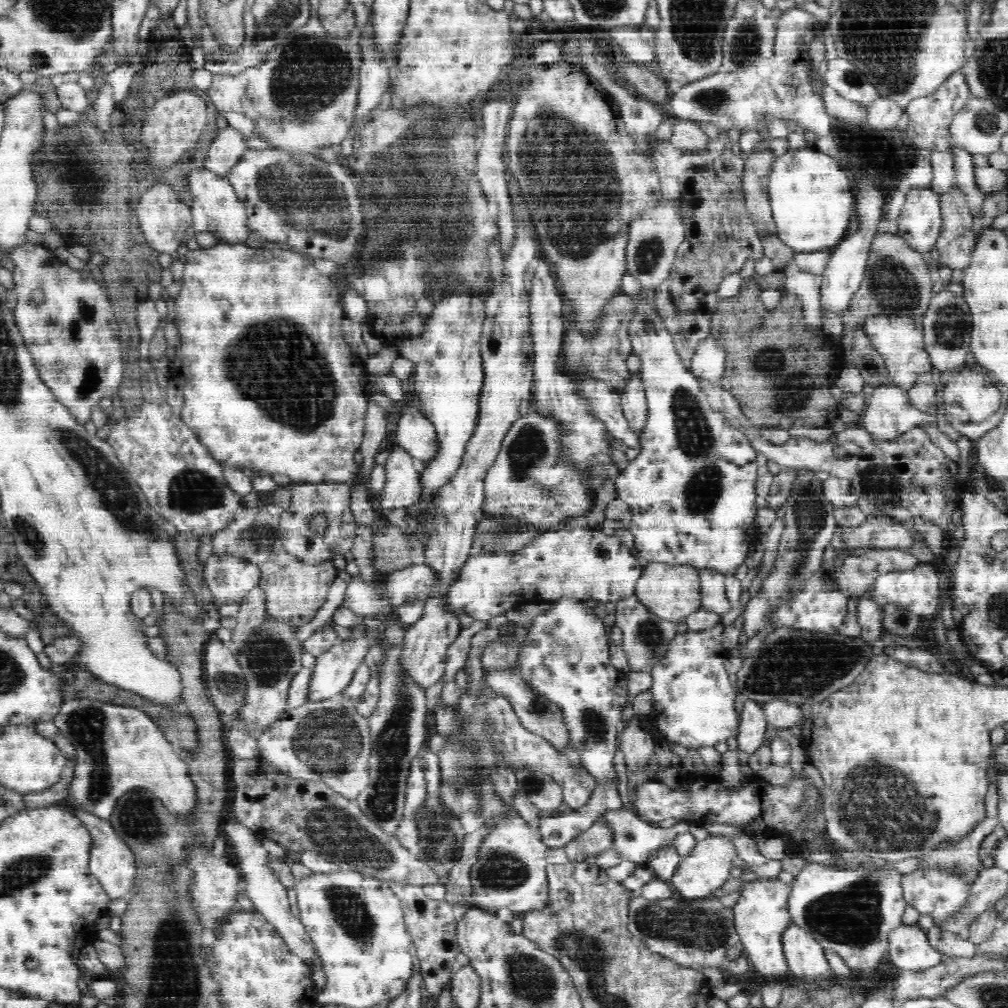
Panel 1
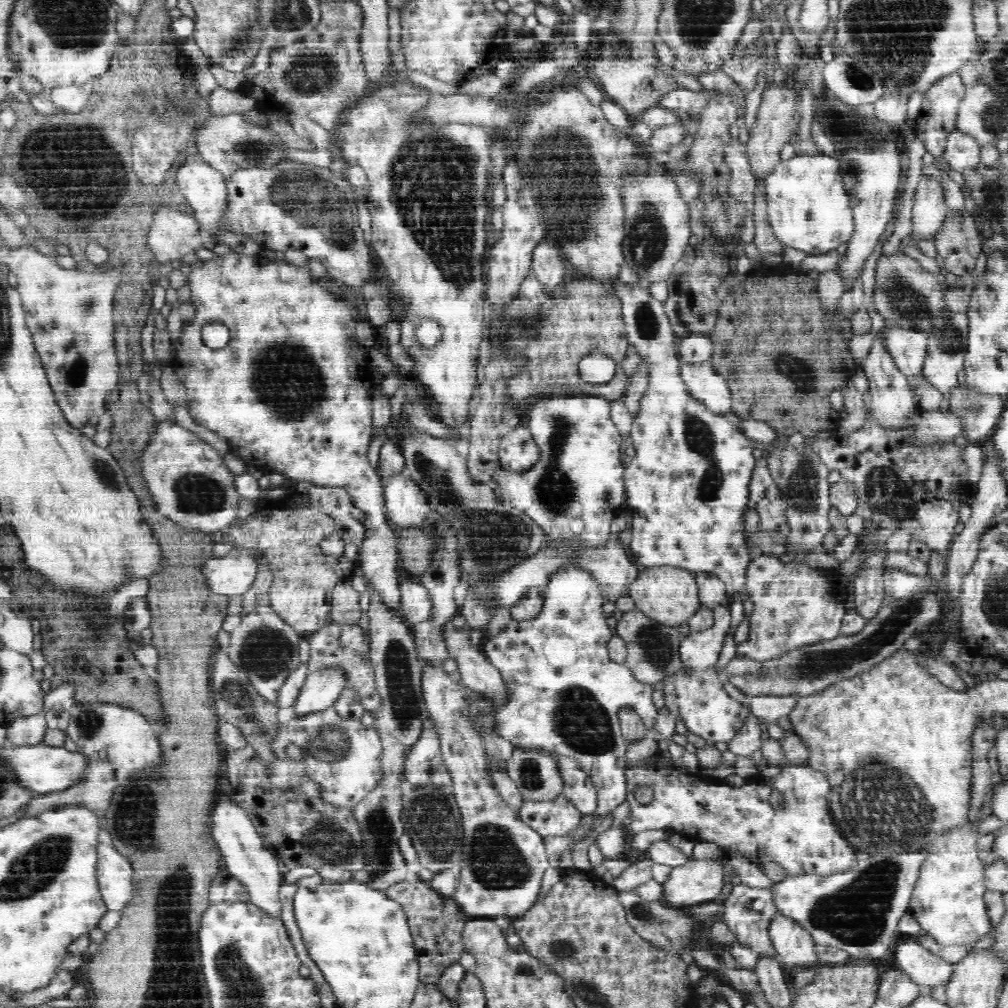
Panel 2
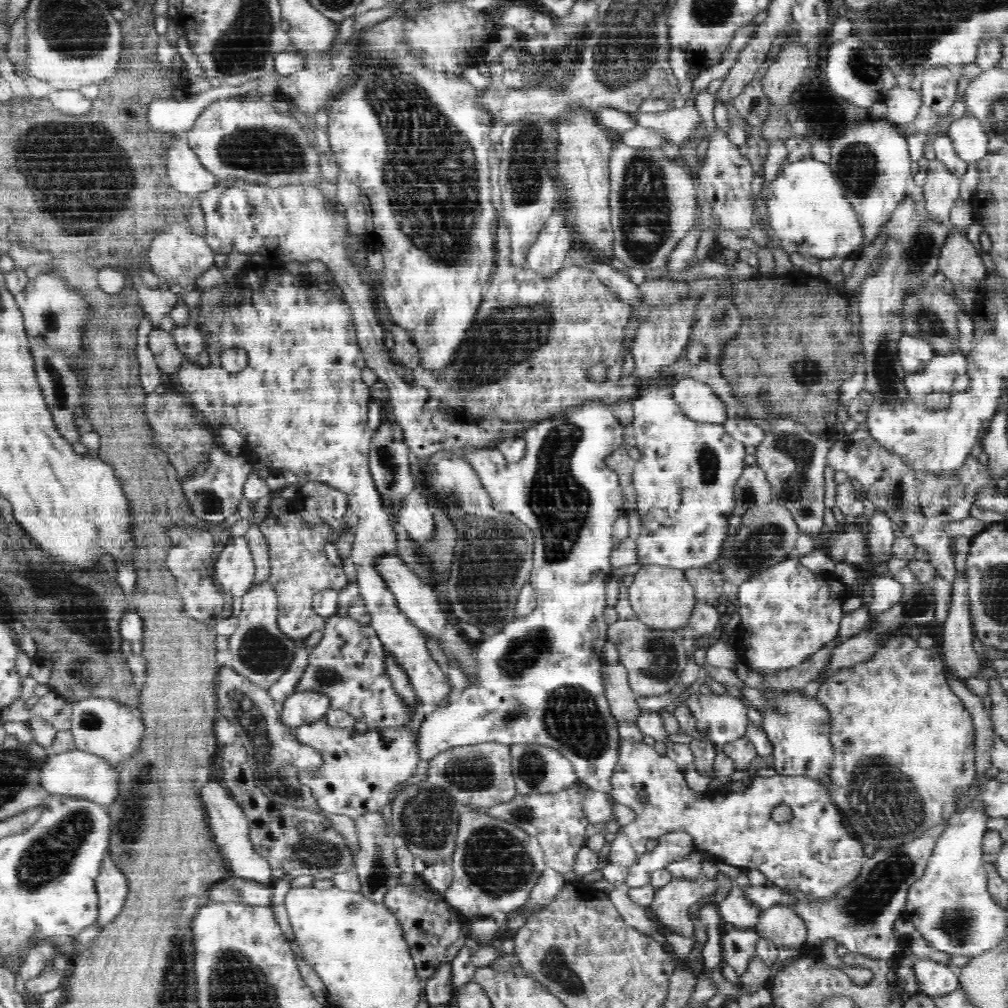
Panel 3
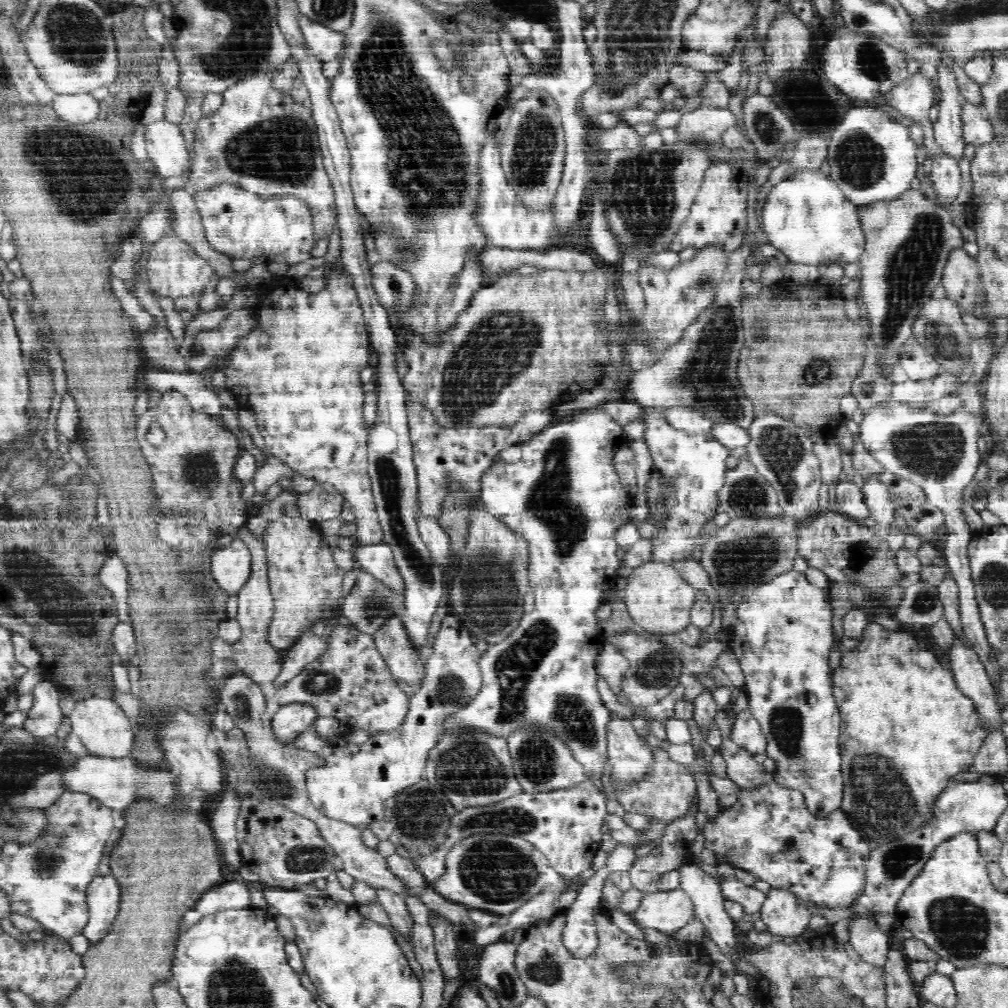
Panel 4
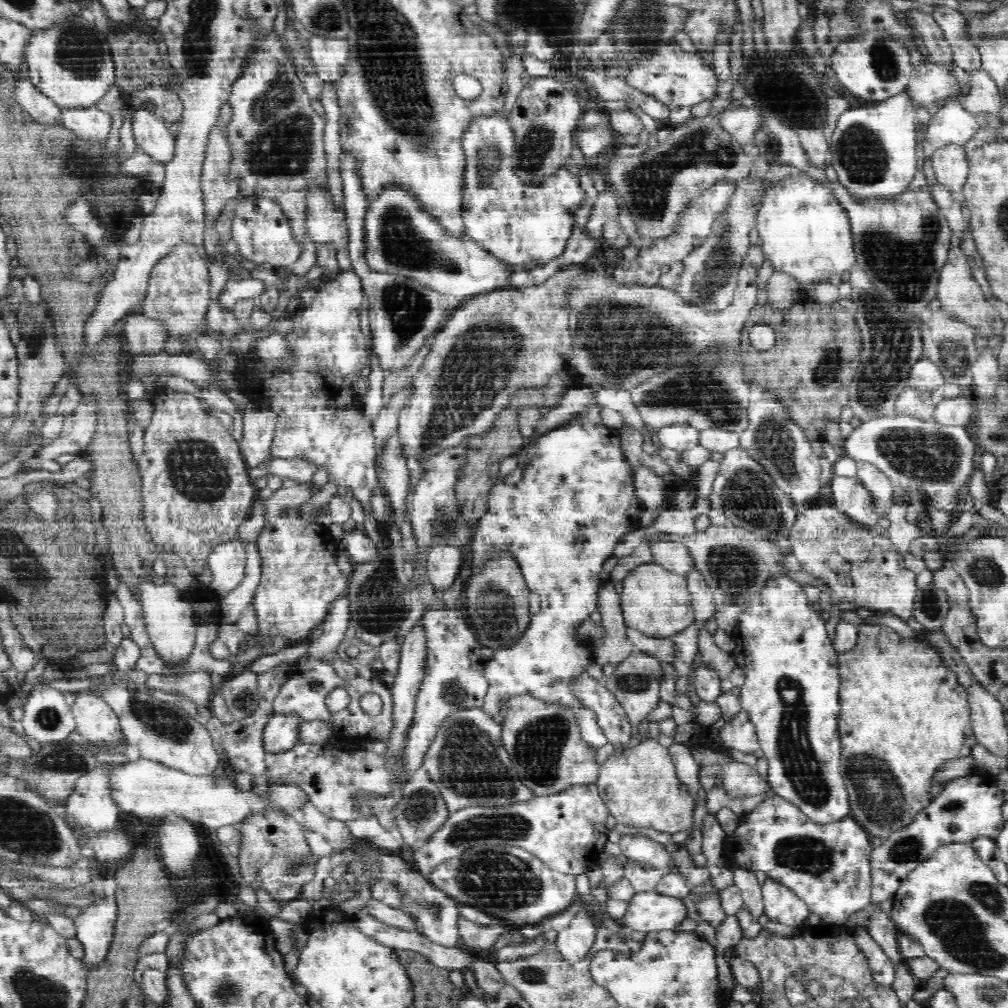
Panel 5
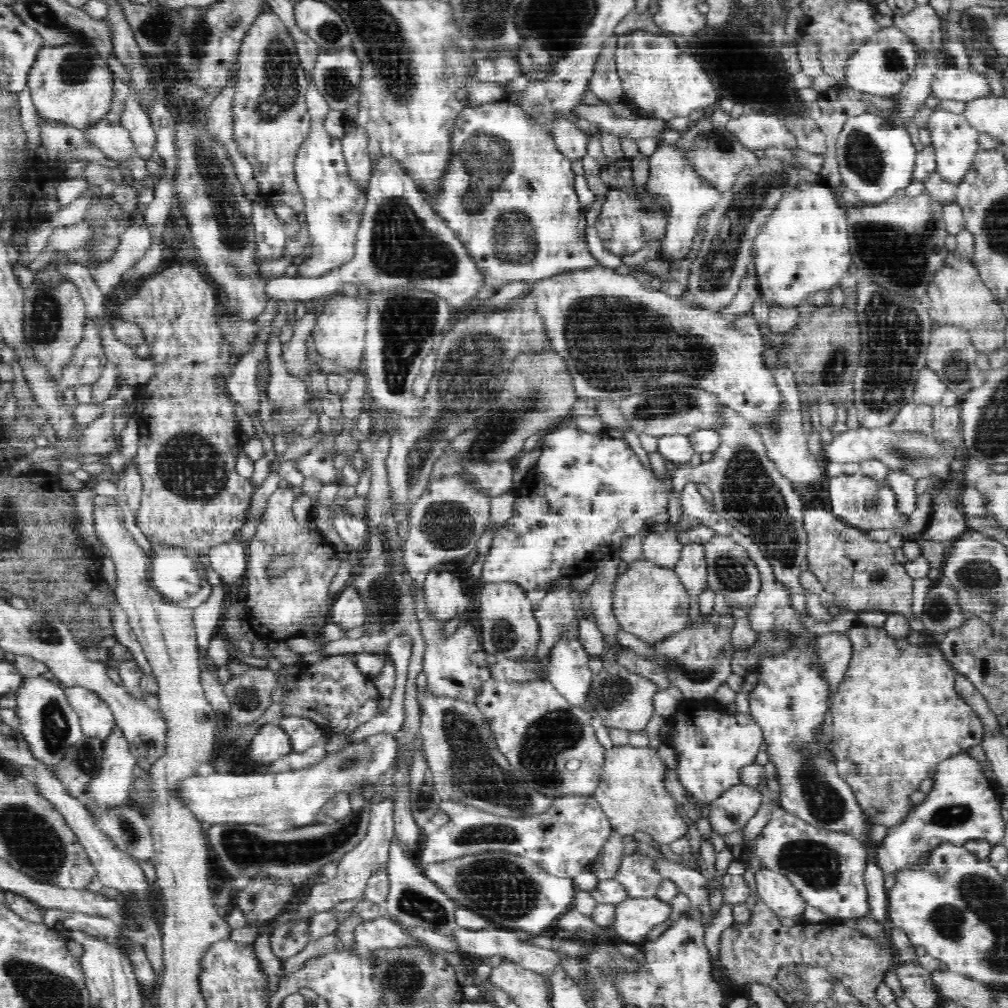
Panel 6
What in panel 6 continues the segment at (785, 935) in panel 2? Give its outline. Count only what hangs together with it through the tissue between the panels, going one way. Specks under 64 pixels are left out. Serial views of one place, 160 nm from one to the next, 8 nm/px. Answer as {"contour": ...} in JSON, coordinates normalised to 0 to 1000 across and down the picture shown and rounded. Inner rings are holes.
{"contour":[[[756,860],[748,866],[748,871],[751,888],[772,911],[796,909],[801,897],[780,869]]]}

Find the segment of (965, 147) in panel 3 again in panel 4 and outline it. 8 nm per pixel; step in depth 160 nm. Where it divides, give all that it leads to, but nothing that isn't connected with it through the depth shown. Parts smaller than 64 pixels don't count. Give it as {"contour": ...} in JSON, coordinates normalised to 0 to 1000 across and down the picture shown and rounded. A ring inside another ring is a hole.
{"contour":[[[957,100],[952,107],[952,133],[957,145],[960,143],[970,150],[976,143],[985,141],[987,132],[974,107]]]}

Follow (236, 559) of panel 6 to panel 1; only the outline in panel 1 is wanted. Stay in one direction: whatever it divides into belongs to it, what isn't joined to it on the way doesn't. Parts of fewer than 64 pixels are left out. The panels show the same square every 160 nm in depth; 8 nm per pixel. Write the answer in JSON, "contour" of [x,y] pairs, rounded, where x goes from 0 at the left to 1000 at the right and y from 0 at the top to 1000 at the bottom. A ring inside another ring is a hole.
{"contour":[[[208,553],[200,573],[209,585],[214,599],[239,598],[243,591],[257,581],[258,565],[234,555],[215,556]]]}

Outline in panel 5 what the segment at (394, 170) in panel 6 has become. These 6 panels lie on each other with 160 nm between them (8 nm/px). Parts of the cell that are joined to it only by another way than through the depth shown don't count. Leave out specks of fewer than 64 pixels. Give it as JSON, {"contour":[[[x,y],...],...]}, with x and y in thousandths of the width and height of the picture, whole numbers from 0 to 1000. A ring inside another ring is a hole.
{"contour":[[[397,188],[383,189],[365,205],[361,238],[361,256],[367,269],[412,276],[445,295],[452,303],[464,299],[476,290],[503,284],[512,263],[496,258],[470,237],[438,236],[433,221],[429,221],[429,217],[421,210],[413,208],[409,193],[403,193]],[[254,276],[226,277],[214,299],[220,309],[230,309],[238,299],[255,298],[264,288],[262,279]]]}

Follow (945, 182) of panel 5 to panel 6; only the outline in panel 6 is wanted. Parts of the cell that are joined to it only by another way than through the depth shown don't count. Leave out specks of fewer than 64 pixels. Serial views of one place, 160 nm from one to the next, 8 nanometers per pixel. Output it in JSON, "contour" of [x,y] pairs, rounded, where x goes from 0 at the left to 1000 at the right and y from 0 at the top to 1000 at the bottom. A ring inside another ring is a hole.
{"contour":[[[931,105],[925,108],[920,121],[925,145],[927,145],[930,161],[929,171],[946,184],[949,184],[958,175],[972,150],[970,130],[958,119],[955,113],[947,113]]]}

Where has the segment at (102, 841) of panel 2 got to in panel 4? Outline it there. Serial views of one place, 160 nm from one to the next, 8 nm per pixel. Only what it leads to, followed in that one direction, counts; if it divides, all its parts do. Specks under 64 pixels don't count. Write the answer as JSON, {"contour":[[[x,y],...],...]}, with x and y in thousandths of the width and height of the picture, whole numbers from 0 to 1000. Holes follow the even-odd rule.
{"contour":[[[111,867],[95,869],[86,881],[86,896],[90,908],[87,917],[82,921],[82,928],[95,935],[109,923],[117,909],[122,885],[118,873]]]}

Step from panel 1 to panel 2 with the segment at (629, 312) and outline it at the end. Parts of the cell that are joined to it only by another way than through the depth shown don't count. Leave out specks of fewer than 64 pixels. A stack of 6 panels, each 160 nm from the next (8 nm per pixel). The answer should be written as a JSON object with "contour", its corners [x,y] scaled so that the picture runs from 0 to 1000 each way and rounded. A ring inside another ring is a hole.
{"contour":[[[526,269],[517,282],[515,294],[507,305],[503,306],[502,328],[506,329],[508,341],[523,349],[526,357],[526,368],[514,371],[506,377],[510,392],[518,396],[518,401],[525,402],[528,396],[542,392],[548,385],[563,385],[581,392],[597,393],[603,397],[616,395],[624,374],[619,370],[617,359],[625,340],[621,336],[620,319],[618,316],[617,298],[607,290],[606,283],[576,281],[574,278],[561,280],[550,289],[548,294],[541,292],[533,274]],[[582,351],[598,351],[610,357],[610,371],[603,379],[581,379],[574,371],[574,359]]]}

